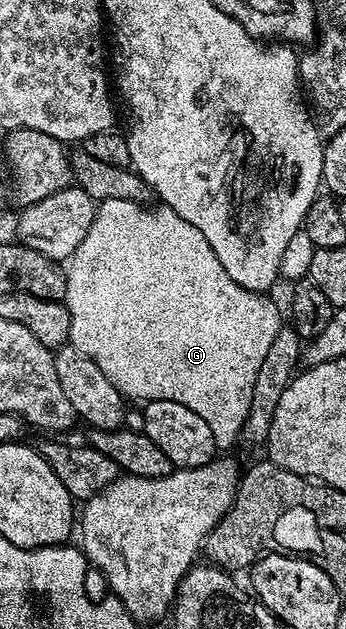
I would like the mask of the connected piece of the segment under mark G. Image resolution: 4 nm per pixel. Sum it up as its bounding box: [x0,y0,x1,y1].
[63,199,283,448]

